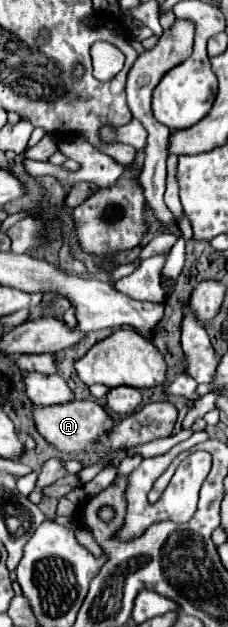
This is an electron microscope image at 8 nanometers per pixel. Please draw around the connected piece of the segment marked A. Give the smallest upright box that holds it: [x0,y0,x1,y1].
[32,400,114,454]

